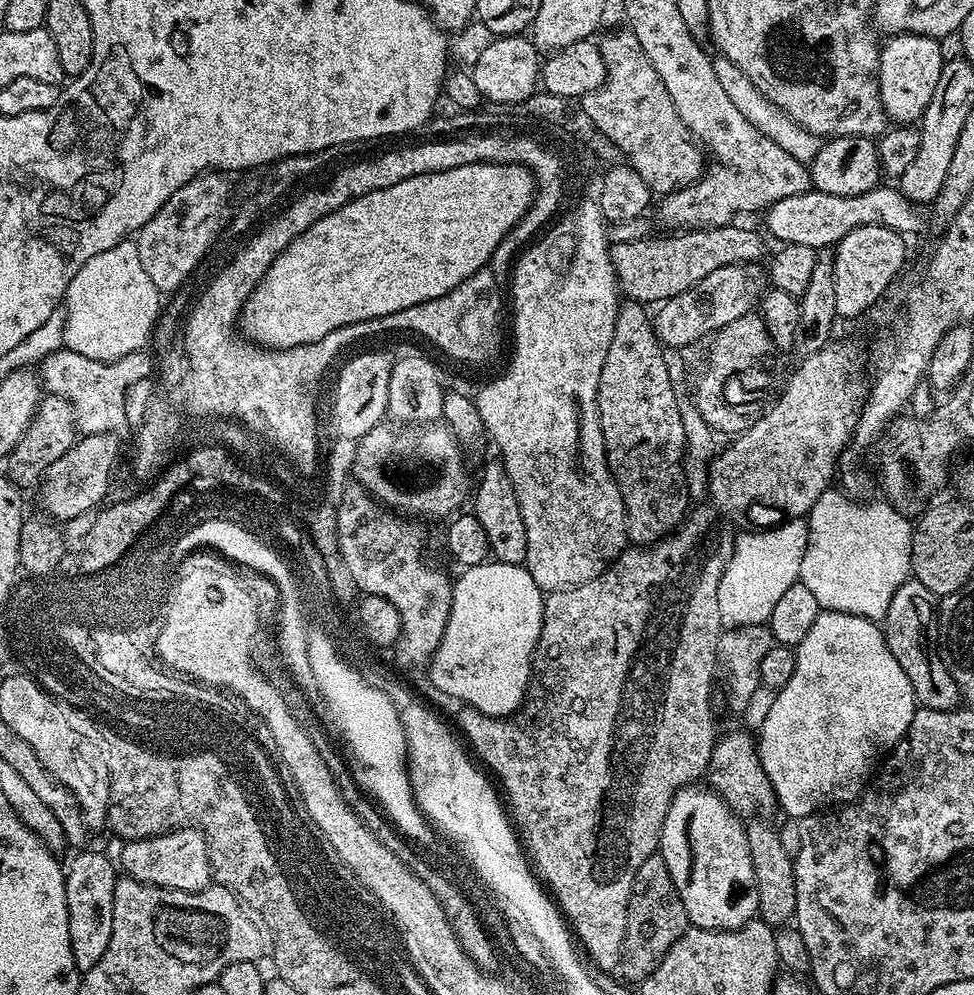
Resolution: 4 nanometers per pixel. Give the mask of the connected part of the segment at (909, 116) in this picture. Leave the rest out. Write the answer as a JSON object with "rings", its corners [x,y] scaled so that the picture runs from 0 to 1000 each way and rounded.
{"rings":[[[921,32],[911,37],[903,49],[903,102],[908,107],[908,113],[913,122],[924,127],[936,127],[949,116],[949,112],[955,107],[955,101],[959,98],[959,88],[963,86],[963,78],[969,69],[969,59],[962,37],[948,36],[937,32]]]}

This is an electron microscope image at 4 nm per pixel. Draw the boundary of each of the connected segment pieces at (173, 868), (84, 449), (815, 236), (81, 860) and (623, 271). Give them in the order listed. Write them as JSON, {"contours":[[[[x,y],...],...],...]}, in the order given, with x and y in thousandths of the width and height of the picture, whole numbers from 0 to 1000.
{"contours":[[[[179,832],[165,840],[132,844],[126,851],[123,864],[121,860],[122,871],[142,886],[188,896],[206,896],[219,887],[214,845],[209,843],[209,837],[201,832]]],[[[115,435],[83,437],[78,445],[51,468],[40,487],[41,507],[46,516],[59,525],[74,523],[77,519],[86,519],[90,514],[108,506],[111,487],[120,473],[119,461],[123,458],[124,443]]],[[[902,185],[897,191],[877,197],[854,196],[838,190],[831,191],[790,206],[784,219],[786,219],[786,225],[794,237],[801,240],[802,244],[832,247],[839,251],[845,251],[850,247],[851,249],[855,248],[873,231],[879,230],[881,227],[910,227],[910,231],[918,231],[925,235],[947,232],[949,229],[949,217],[951,221],[950,210],[941,205],[940,202],[926,196],[923,188],[910,189],[909,187],[908,185]]],[[[79,855],[79,860],[69,865],[66,878],[72,951],[76,955],[76,967],[84,979],[90,977],[92,971],[101,971],[101,963],[105,963],[105,959],[109,959],[109,951],[113,951],[113,939],[117,935],[117,890],[121,883],[116,861],[114,864],[103,856],[88,855]]],[[[744,227],[741,229],[713,229],[698,231],[693,235],[676,237],[668,235],[661,241],[634,243],[627,246],[628,270],[633,277],[633,288],[638,294],[648,303],[658,306],[678,306],[690,298],[706,292],[719,281],[725,279],[732,271],[741,267],[754,267],[755,265],[775,265],[784,253],[784,241],[772,229],[756,229],[757,227]]]]}

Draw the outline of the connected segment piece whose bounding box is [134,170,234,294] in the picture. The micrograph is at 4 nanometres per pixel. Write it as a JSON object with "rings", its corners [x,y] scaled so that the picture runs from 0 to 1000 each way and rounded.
{"rings":[[[221,171],[200,177],[191,187],[179,191],[158,219],[145,227],[138,242],[147,270],[165,295],[178,295],[189,287],[233,230],[240,214],[238,185],[234,181],[237,180],[233,176]]]}

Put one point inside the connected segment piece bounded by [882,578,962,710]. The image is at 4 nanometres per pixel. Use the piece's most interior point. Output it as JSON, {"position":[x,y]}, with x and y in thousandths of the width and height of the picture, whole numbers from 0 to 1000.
{"position":[931,629]}

